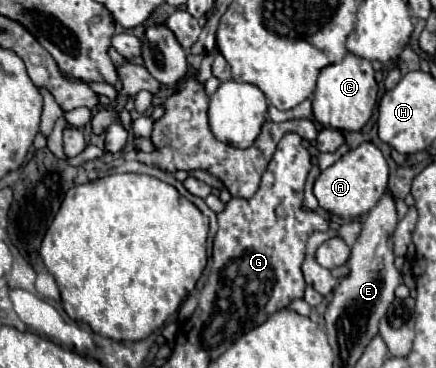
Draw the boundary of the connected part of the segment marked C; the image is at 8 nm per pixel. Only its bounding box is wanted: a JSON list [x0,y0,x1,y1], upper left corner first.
[312,52,378,132]

